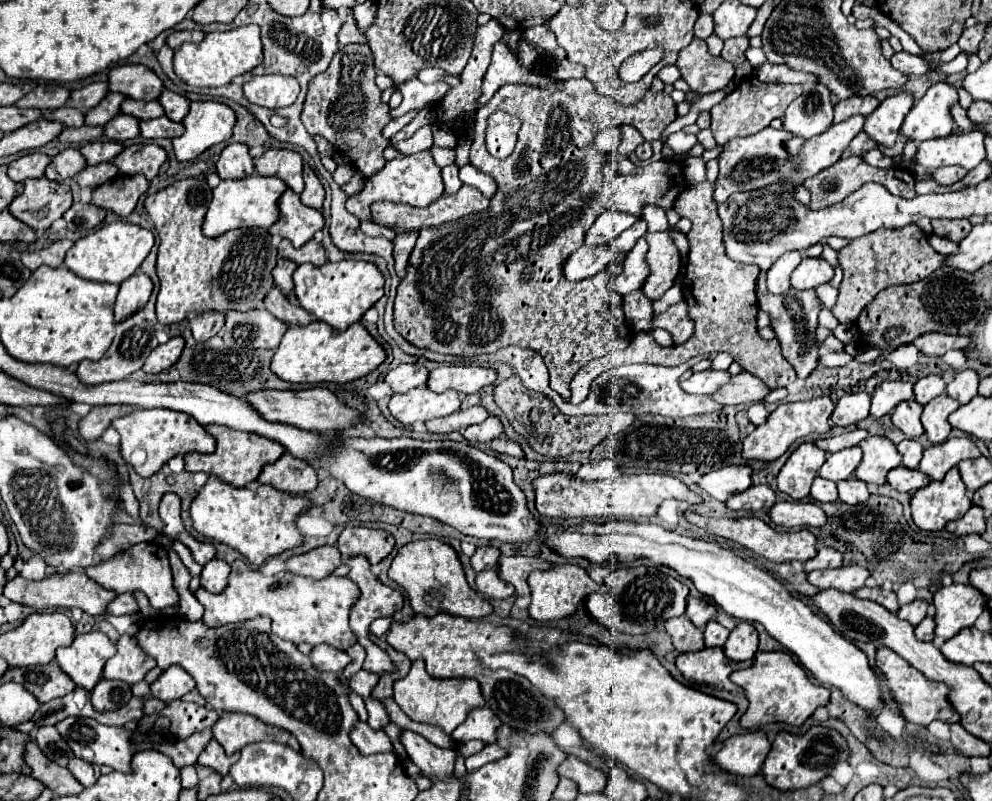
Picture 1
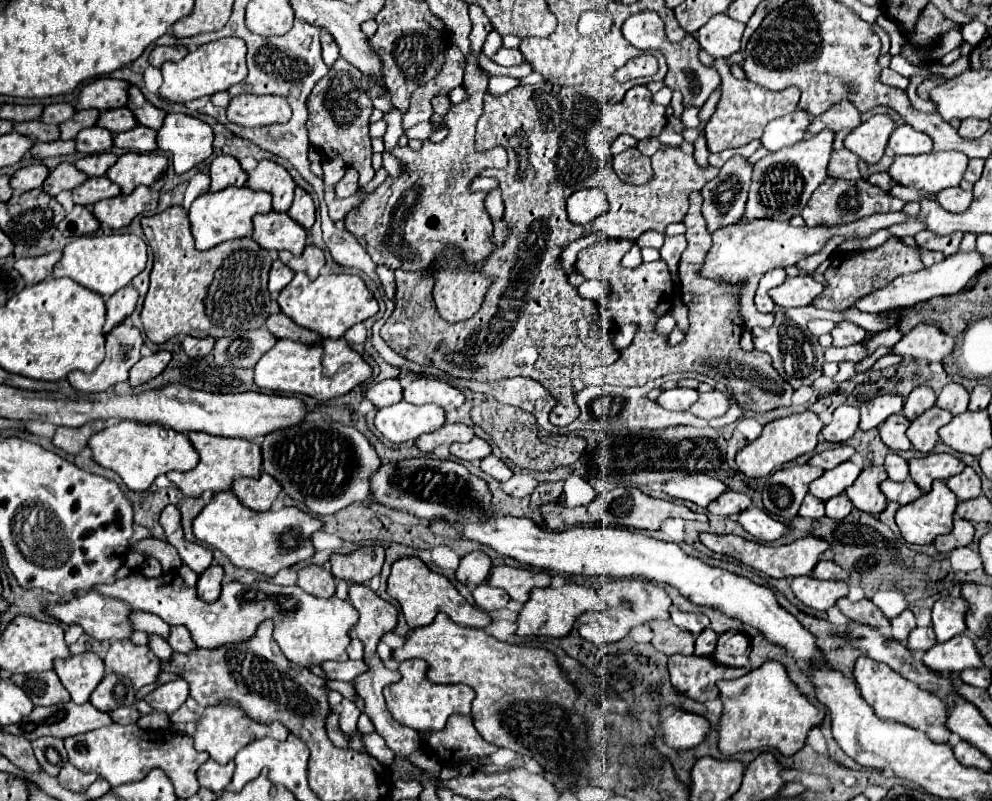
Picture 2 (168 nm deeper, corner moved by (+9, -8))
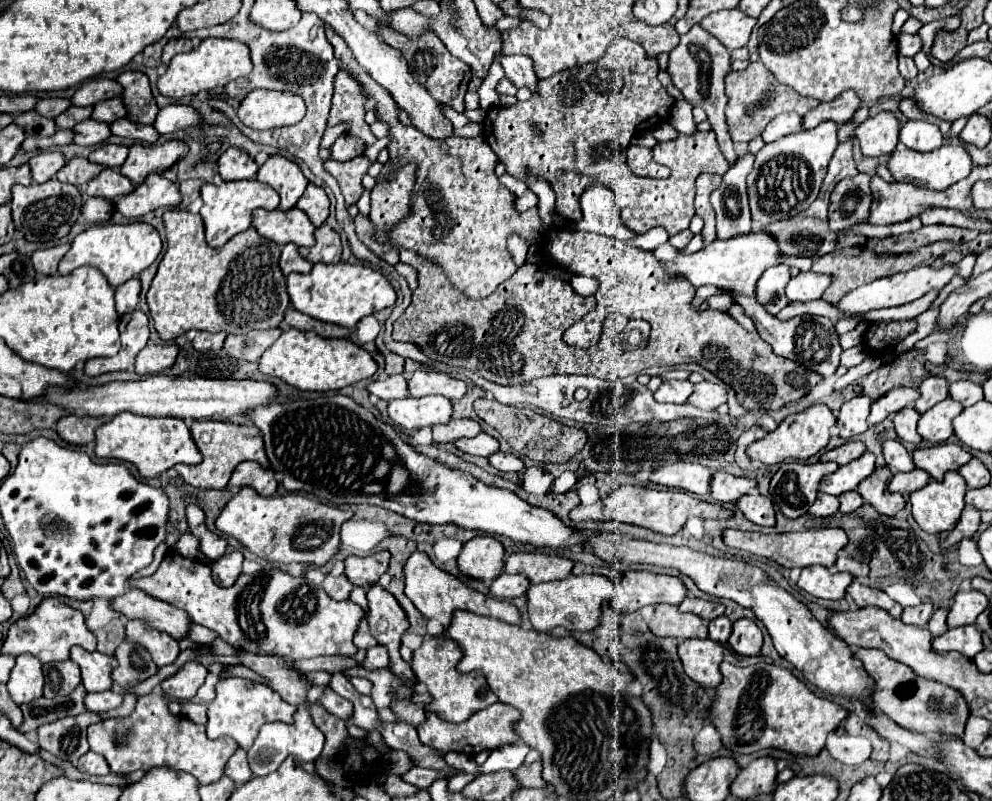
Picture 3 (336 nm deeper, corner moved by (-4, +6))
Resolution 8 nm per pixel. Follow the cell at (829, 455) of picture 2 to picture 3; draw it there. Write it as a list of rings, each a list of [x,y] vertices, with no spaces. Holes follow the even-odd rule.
[[[850,440],[850,442],[846,442],[846,444],[842,444],[840,448],[834,448],[834,450],[824,452],[824,454],[820,456],[820,462],[838,462],[840,466],[844,466],[844,464],[860,458],[860,456],[864,454],[864,450],[866,450],[866,448],[864,448],[864,442],[860,442],[860,440]]]

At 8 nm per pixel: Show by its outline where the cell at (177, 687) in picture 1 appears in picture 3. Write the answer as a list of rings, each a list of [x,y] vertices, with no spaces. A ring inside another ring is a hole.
[[[188,660],[174,676],[166,678],[160,686],[168,696],[176,700],[190,700],[204,684],[206,674],[208,674],[206,666],[202,666],[198,660]]]

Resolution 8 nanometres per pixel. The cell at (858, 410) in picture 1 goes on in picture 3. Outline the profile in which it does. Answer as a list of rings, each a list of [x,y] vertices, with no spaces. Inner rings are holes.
[[[856,396],[848,402],[844,402],[844,406],[840,408],[840,416],[836,420],[840,438],[848,440],[848,438],[854,438],[868,430],[866,418],[870,414],[870,404],[872,404],[872,400],[866,396]]]

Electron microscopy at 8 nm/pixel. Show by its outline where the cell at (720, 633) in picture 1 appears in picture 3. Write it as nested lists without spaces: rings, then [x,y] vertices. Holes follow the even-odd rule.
[[[720,616],[720,618],[714,618],[710,624],[708,624],[708,638],[714,640],[714,642],[728,642],[730,638],[730,632],[732,632],[732,622],[726,618],[726,616]]]

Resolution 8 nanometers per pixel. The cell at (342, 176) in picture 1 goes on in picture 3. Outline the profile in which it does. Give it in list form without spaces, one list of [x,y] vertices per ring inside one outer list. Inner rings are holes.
[[[342,134],[336,138],[336,142],[330,146],[330,152],[332,152],[332,158],[334,160],[340,160],[340,162],[346,162],[350,158],[356,158],[358,154],[364,152],[364,142],[362,138],[358,136],[352,136],[352,134]]]

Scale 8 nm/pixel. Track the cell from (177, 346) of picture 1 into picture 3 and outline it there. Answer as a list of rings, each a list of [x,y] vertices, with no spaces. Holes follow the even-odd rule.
[[[148,344],[136,356],[134,372],[140,374],[140,376],[164,372],[166,368],[170,368],[176,362],[176,354],[178,354],[178,346],[176,344],[160,344],[160,346]]]

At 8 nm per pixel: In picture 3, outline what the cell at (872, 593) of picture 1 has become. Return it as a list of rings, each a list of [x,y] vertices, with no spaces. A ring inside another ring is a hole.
[[[852,582],[848,586],[848,596],[862,608],[862,606],[878,606],[882,610],[886,610],[892,618],[900,618],[902,614],[902,606],[898,602],[894,602],[886,592],[876,590],[876,588],[866,588],[860,582]]]

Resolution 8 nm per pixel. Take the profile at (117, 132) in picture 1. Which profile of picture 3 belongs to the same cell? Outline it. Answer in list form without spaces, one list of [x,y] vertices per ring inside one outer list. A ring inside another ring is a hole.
[[[92,118],[78,122],[74,128],[74,144],[78,146],[96,146],[102,144],[106,138],[110,138],[110,126],[96,122]]]

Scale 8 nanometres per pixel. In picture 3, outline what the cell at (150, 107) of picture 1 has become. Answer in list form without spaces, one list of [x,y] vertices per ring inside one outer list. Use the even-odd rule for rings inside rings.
[[[118,98],[114,100],[102,100],[94,106],[94,112],[92,112],[92,118],[98,120],[98,122],[114,122],[118,118],[124,118],[126,116],[126,108],[122,106],[122,102],[118,102]]]

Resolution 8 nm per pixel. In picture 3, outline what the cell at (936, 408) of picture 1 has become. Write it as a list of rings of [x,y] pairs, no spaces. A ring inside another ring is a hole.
[[[946,398],[932,406],[928,412],[924,412],[918,420],[918,434],[924,440],[930,440],[934,444],[946,442],[952,432],[952,420],[964,410],[960,402],[954,402],[952,398]]]

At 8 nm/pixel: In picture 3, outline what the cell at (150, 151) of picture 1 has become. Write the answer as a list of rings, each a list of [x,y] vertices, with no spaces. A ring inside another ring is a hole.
[[[170,140],[156,146],[134,144],[130,146],[130,154],[122,164],[120,172],[126,178],[130,178],[134,184],[140,184],[142,180],[146,180],[148,174],[152,172],[162,174],[164,170],[168,170],[172,164],[182,160],[186,152],[188,152],[188,146],[182,140]]]

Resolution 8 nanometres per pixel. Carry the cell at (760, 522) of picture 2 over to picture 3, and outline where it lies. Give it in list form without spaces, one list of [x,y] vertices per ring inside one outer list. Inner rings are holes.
[[[758,492],[744,494],[736,500],[736,508],[754,524],[758,526],[774,526],[776,524],[776,512],[772,502],[766,496],[760,496]]]

